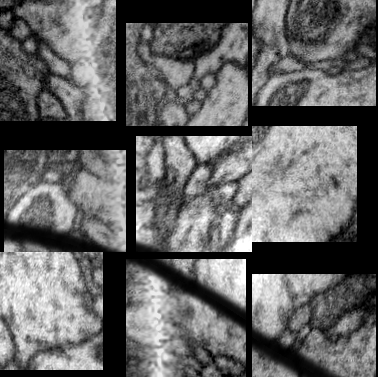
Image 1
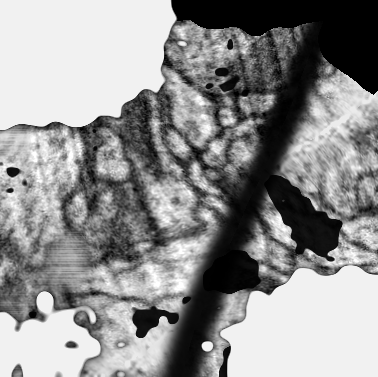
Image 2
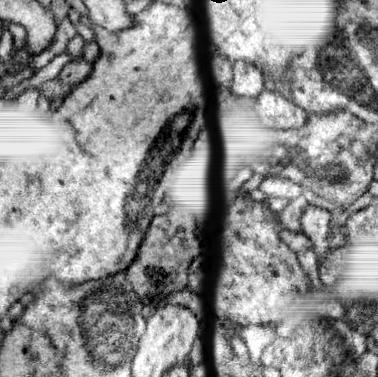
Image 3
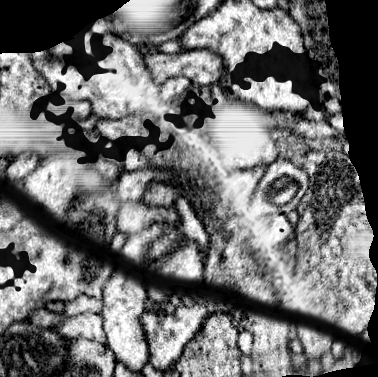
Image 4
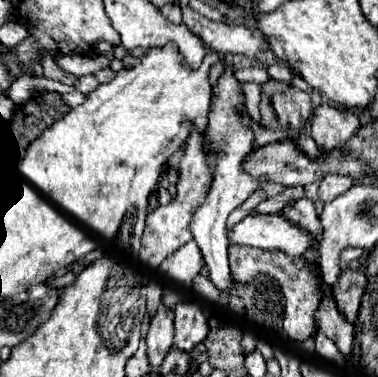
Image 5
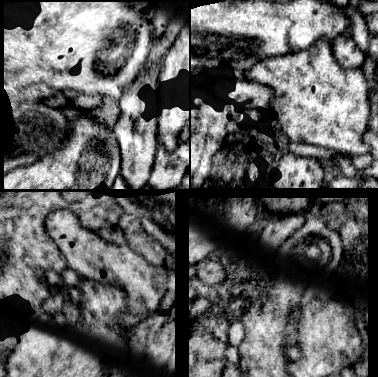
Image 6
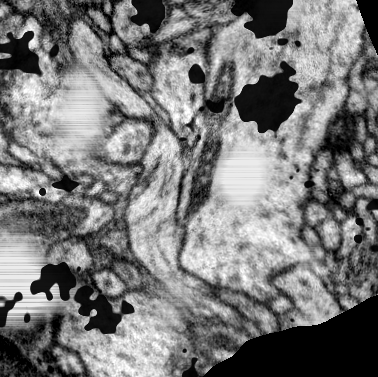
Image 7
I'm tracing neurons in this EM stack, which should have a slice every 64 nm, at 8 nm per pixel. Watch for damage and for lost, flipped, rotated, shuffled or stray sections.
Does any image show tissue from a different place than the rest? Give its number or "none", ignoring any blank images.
none

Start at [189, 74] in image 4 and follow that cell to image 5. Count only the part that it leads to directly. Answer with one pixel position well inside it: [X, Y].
[222, 39]

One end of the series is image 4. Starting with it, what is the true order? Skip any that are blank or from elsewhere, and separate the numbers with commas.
4, 6, 1, 5, 2, 7, 3

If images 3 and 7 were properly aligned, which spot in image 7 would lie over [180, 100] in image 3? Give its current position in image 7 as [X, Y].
[203, 219]

